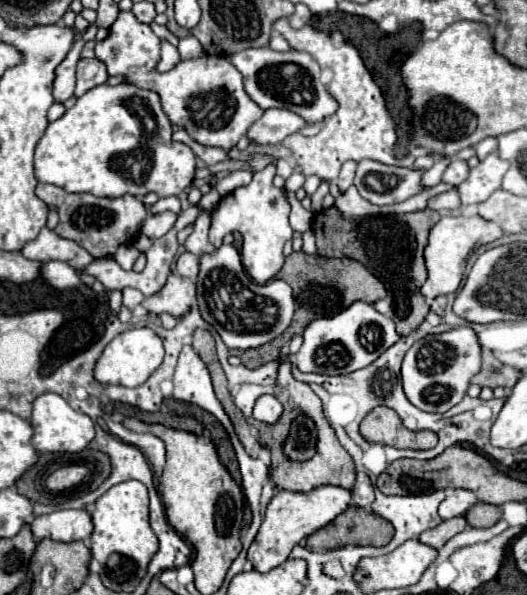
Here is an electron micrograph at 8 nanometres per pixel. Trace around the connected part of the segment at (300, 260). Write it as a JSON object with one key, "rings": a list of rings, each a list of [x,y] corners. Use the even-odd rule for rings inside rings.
{"rings":[[[293,252],[291,256],[285,258],[285,266],[279,270],[277,278],[285,280],[295,294],[295,304],[297,304],[297,312],[293,316],[291,326],[287,328],[287,332],[283,336],[279,336],[277,340],[269,342],[263,346],[263,362],[275,360],[283,348],[283,344],[293,336],[293,334],[301,334],[305,330],[305,326],[321,316],[335,316],[337,312],[345,310],[349,304],[353,304],[355,300],[363,300],[363,302],[377,302],[379,298],[385,298],[385,286],[357,260],[351,258],[323,258],[323,256],[309,256],[305,252]]]}

